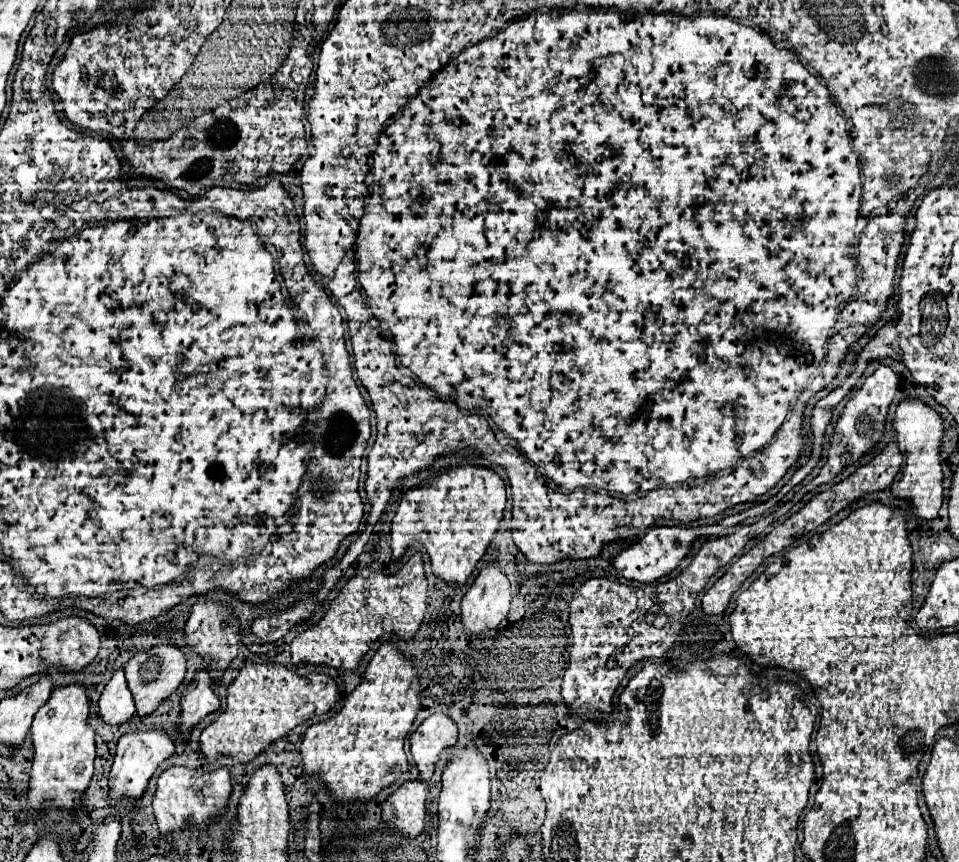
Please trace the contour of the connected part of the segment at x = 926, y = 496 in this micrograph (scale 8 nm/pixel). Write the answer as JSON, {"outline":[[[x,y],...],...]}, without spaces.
{"outline":[[[906,398],[896,408],[894,418],[896,428],[896,444],[904,456],[900,476],[896,476],[894,484],[890,486],[890,492],[896,498],[912,502],[916,518],[926,524],[938,516],[938,510],[942,506],[942,462],[940,462],[940,438],[942,438],[942,420],[940,416],[928,408],[918,398]]]}

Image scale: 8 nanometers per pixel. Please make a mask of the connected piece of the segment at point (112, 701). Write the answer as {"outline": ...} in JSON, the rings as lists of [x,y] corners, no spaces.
{"outline":[[[122,670],[114,672],[112,680],[104,688],[98,702],[98,716],[110,726],[124,724],[134,716],[134,700],[130,696],[130,690],[126,688]]]}

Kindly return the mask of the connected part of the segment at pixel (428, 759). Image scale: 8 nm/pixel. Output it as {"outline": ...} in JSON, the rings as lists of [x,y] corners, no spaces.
{"outline":[[[442,712],[426,718],[416,732],[410,736],[410,750],[420,772],[420,778],[428,782],[434,774],[440,752],[448,746],[454,746],[458,740],[456,724]]]}

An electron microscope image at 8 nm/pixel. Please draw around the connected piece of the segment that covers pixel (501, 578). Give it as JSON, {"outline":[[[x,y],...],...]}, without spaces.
{"outline":[[[488,564],[462,598],[462,626],[468,636],[478,636],[506,618],[510,610],[510,582],[498,564]]]}

